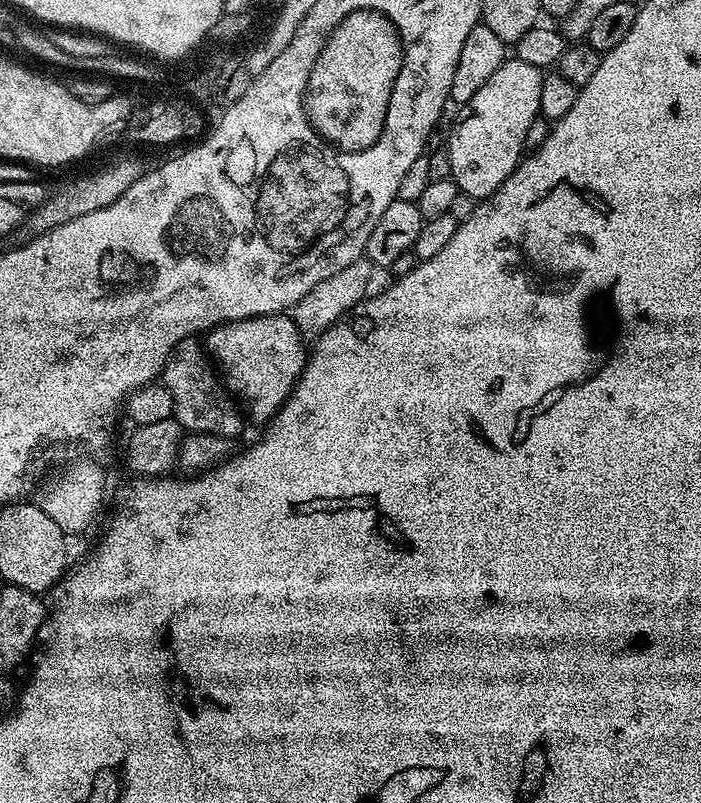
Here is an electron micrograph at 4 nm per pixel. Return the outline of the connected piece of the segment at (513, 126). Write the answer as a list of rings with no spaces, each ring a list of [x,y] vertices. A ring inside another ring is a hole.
[[[508,58],[470,102],[459,105],[460,113],[448,132],[446,151],[452,171],[450,179],[461,193],[472,196],[476,202],[487,200],[520,165],[526,152],[526,129],[540,115],[544,78],[545,73],[538,66]]]

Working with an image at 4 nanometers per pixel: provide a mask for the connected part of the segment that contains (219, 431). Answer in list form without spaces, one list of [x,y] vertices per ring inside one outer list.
[[[195,339],[185,340],[172,353],[172,359],[162,373],[164,388],[170,390],[170,398],[174,398],[172,415],[175,423],[180,423],[185,428],[183,431],[188,434],[201,432],[207,436],[236,438],[244,428],[245,417],[237,401],[224,387],[209,353],[201,345],[200,349],[196,343]]]

